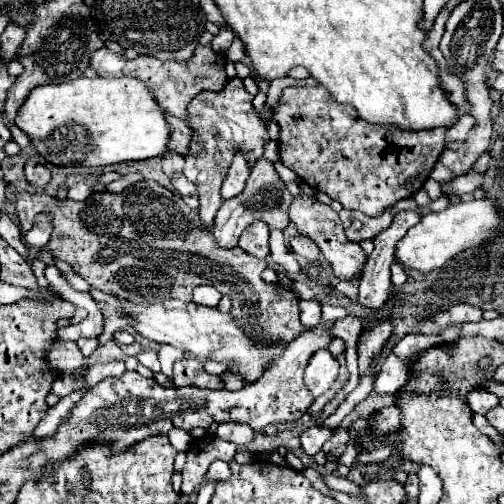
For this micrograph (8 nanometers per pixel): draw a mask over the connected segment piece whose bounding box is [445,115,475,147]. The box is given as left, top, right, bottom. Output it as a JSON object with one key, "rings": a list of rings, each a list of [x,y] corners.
{"rings":[[[463,115],[463,117],[461,117],[461,121],[459,121],[457,125],[451,125],[451,127],[447,129],[445,147],[449,147],[449,143],[451,143],[451,141],[465,141],[465,137],[467,137],[469,129],[473,127],[473,123],[475,123],[475,119],[473,119],[471,115]]]}

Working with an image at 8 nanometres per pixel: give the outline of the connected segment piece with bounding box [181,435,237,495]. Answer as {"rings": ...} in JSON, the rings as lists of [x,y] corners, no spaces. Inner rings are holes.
{"rings":[[[207,435],[203,439],[195,439],[191,443],[191,447],[187,449],[187,463],[183,469],[181,491],[189,495],[195,489],[199,489],[203,483],[203,475],[207,473],[209,465],[215,459],[229,463],[235,457],[235,451],[237,451],[235,443],[223,441],[217,435]]]}

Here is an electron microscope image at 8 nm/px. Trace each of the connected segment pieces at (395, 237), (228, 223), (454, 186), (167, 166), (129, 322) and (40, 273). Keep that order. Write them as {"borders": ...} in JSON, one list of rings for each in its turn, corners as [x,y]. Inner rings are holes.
{"borders":[[[[401,211],[395,215],[391,227],[381,231],[375,239],[375,251],[367,259],[367,267],[359,285],[359,301],[367,307],[381,307],[387,299],[391,287],[389,267],[395,261],[397,243],[405,237],[405,233],[419,223],[421,215],[415,211]]],[[[257,159],[243,193],[221,203],[221,207],[215,215],[215,225],[211,229],[211,235],[215,237],[219,247],[231,249],[231,247],[237,247],[239,233],[255,219],[263,219],[265,223],[269,223],[271,229],[285,229],[289,225],[289,221],[287,221],[287,205],[289,203],[291,203],[291,193],[285,189],[285,183],[277,175],[273,163],[267,159]]],[[[469,173],[469,175],[461,175],[461,177],[453,179],[453,183],[449,187],[451,187],[451,193],[461,197],[465,193],[471,193],[471,189],[475,189],[475,185],[481,185],[481,183],[483,183],[483,175]]],[[[167,151],[167,153],[163,153],[163,163],[161,163],[161,165],[163,165],[163,173],[169,175],[169,177],[173,177],[173,175],[177,175],[177,173],[183,171],[185,157],[179,155],[179,153]]],[[[99,301],[99,310],[103,314],[104,331],[99,340],[99,346],[105,345],[108,341],[112,340],[112,335],[118,330],[130,329],[133,326],[134,319],[132,317],[120,317],[115,310],[115,307],[109,306],[109,303]]],[[[34,259],[32,262],[32,270],[33,273],[36,277],[36,280],[39,284],[40,287],[48,287],[49,286],[49,282],[47,281],[47,279],[45,278],[45,268],[46,268],[46,264],[43,263],[42,261],[40,261],[39,259]]]]}

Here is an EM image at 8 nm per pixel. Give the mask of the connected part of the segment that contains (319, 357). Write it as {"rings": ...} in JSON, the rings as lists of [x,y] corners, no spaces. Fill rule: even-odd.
{"rings":[[[319,349],[317,353],[313,353],[311,361],[305,367],[305,387],[313,393],[313,397],[319,397],[333,385],[333,381],[337,379],[337,371],[339,363],[329,353],[329,349]]]}

